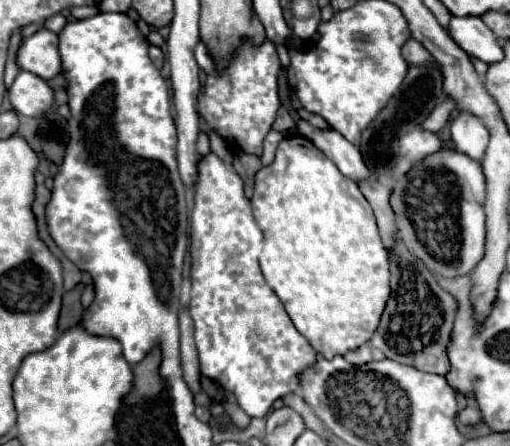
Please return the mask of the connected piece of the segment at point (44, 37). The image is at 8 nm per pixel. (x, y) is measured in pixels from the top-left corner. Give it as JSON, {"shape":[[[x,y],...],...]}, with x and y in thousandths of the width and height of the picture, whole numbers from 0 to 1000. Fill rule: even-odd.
{"shape":[[[76,67],[57,85],[41,90],[33,112],[33,143],[41,157],[73,166],[84,179],[104,175],[120,161],[112,76],[100,67]]]}

